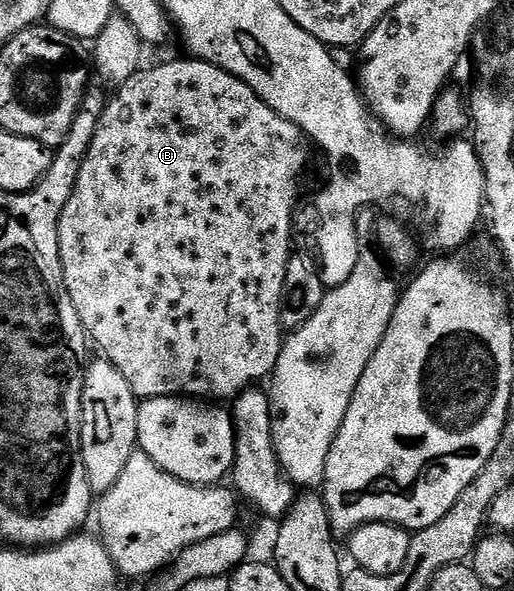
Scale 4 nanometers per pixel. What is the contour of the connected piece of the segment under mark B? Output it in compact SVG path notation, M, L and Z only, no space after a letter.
M182 58L172 63L159 63L156 67L144 66L117 87L116 95L110 96L99 119L93 145L81 165L81 173L77 173L77 185L59 218L63 280L88 340L94 346L96 343L98 354L112 363L125 381L129 381L129 389L133 389L136 399L142 401L178 395L200 401L233 401L243 391L262 384L262 379L263 382L270 380L275 374L285 338L281 301L285 273L293 254L291 239L300 206L299 182L311 159L312 148L303 130L293 125L293 121L285 121L281 113L269 109L269 105L265 105L265 101L261 101L261 97L257 97L245 81L212 63Z

